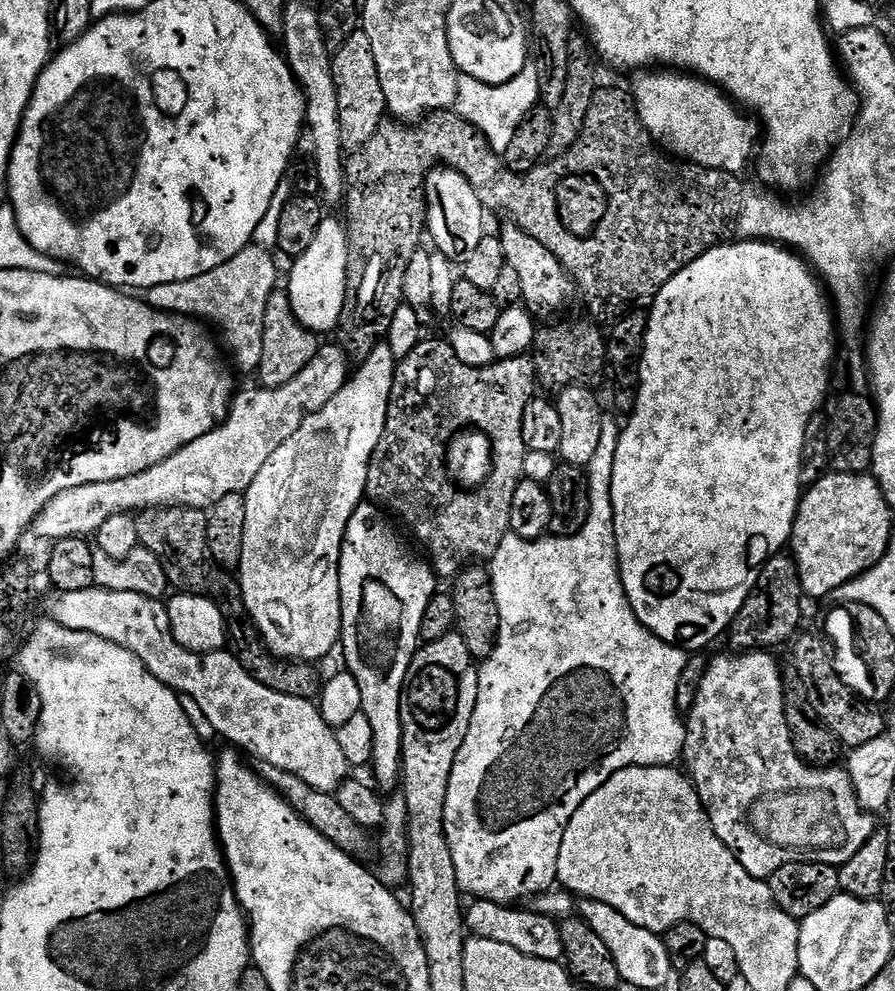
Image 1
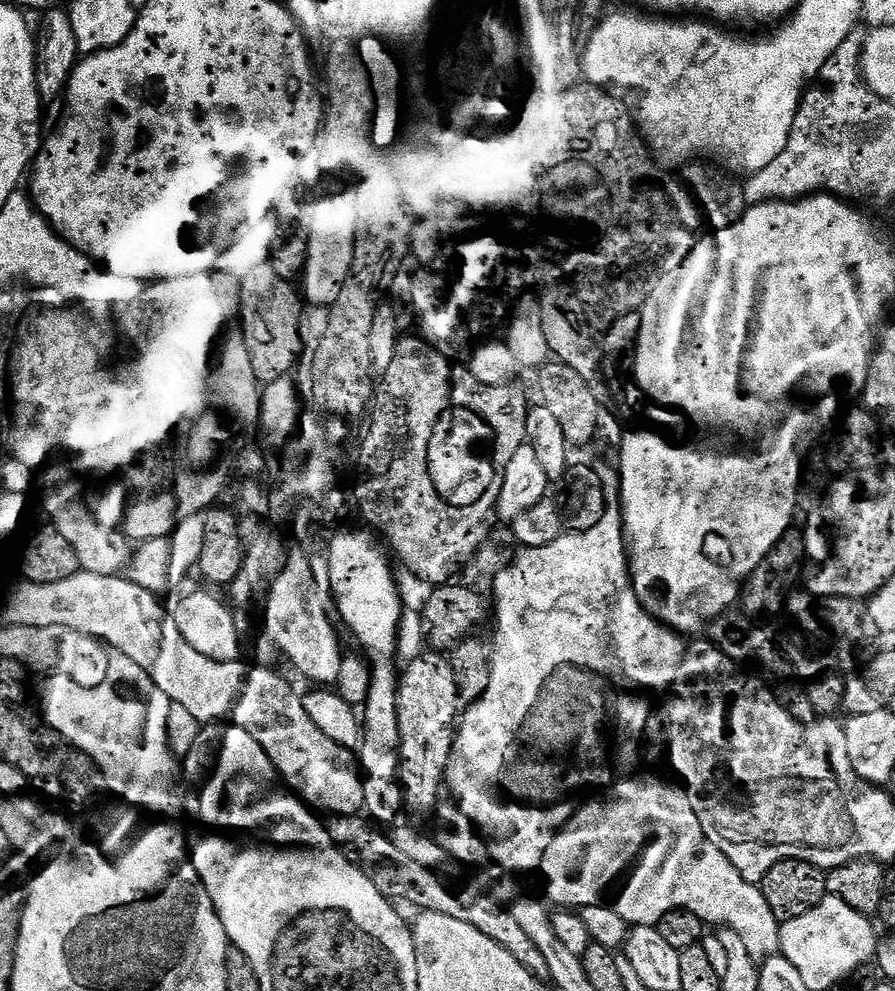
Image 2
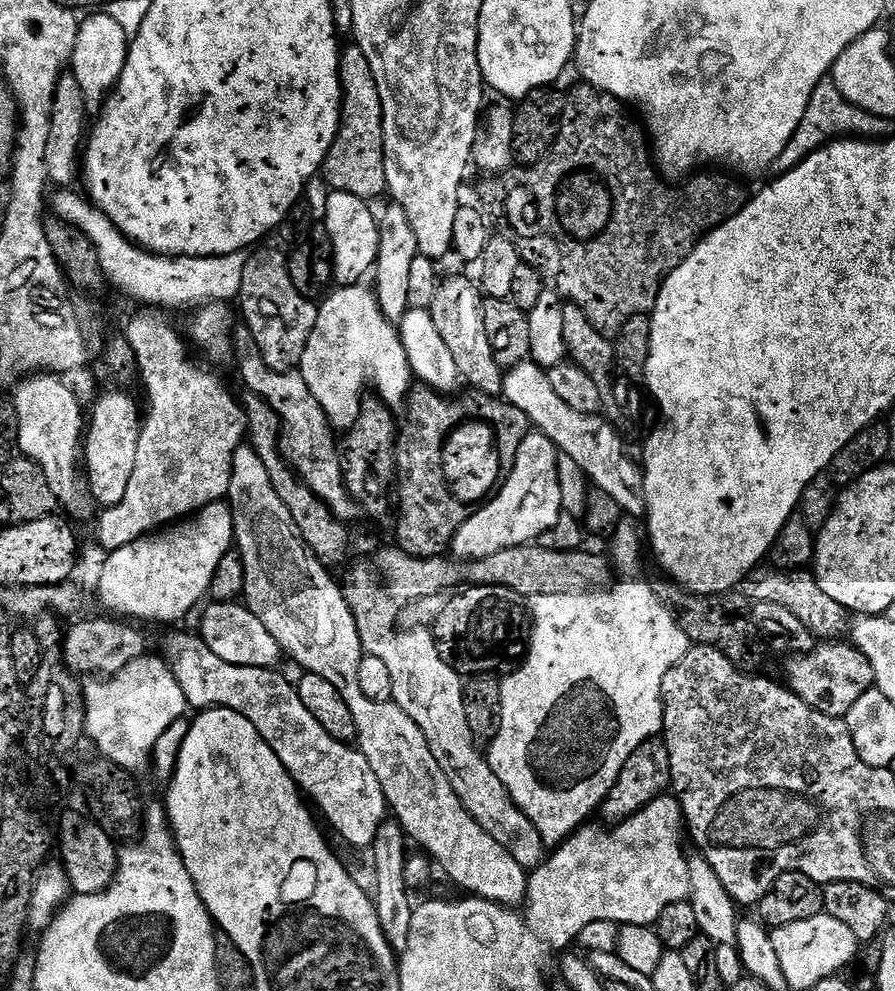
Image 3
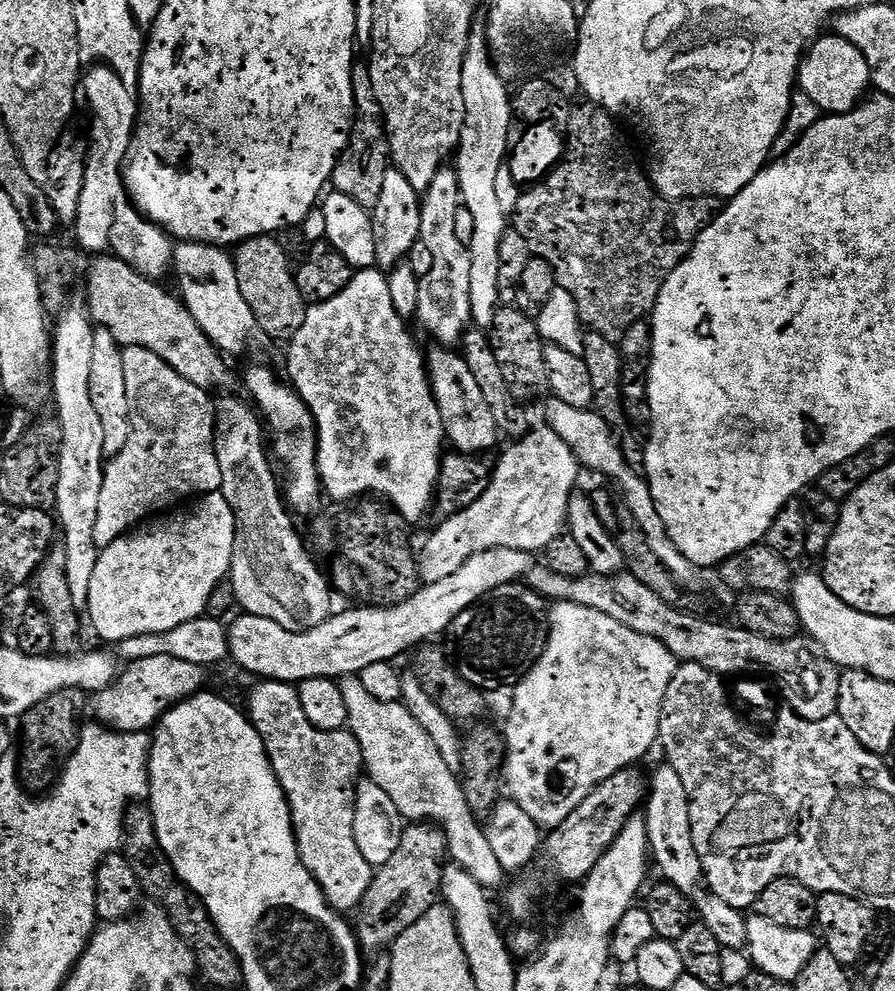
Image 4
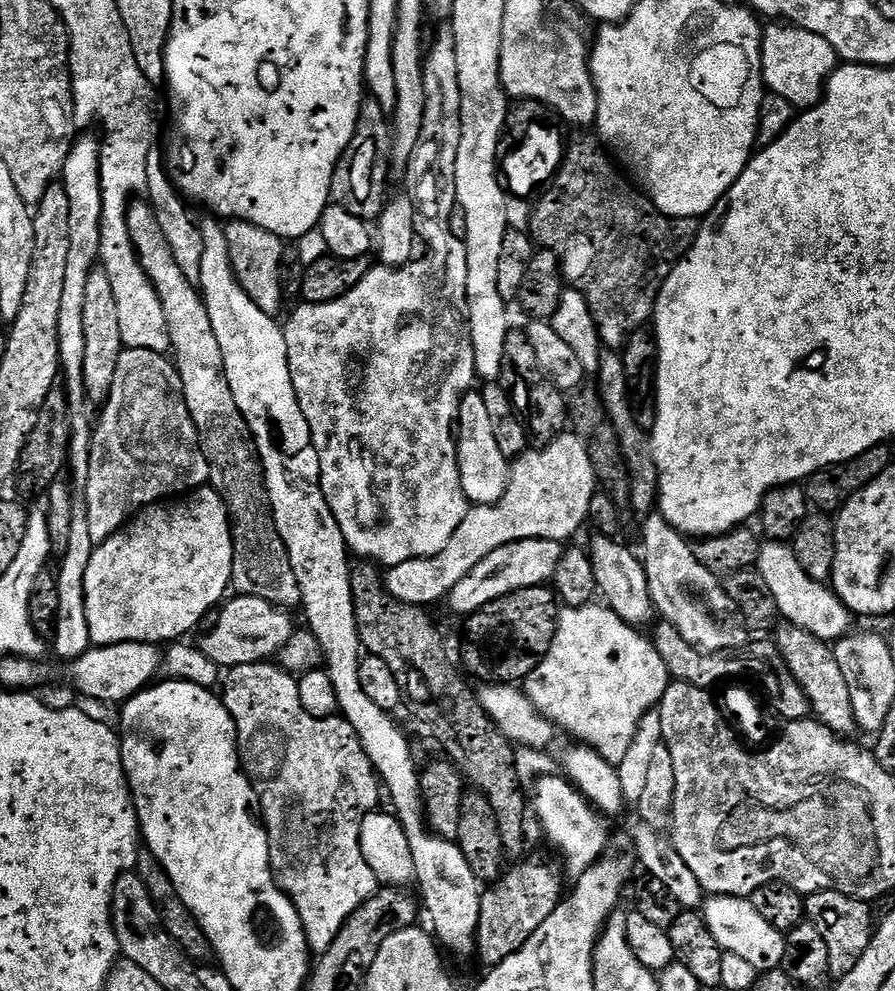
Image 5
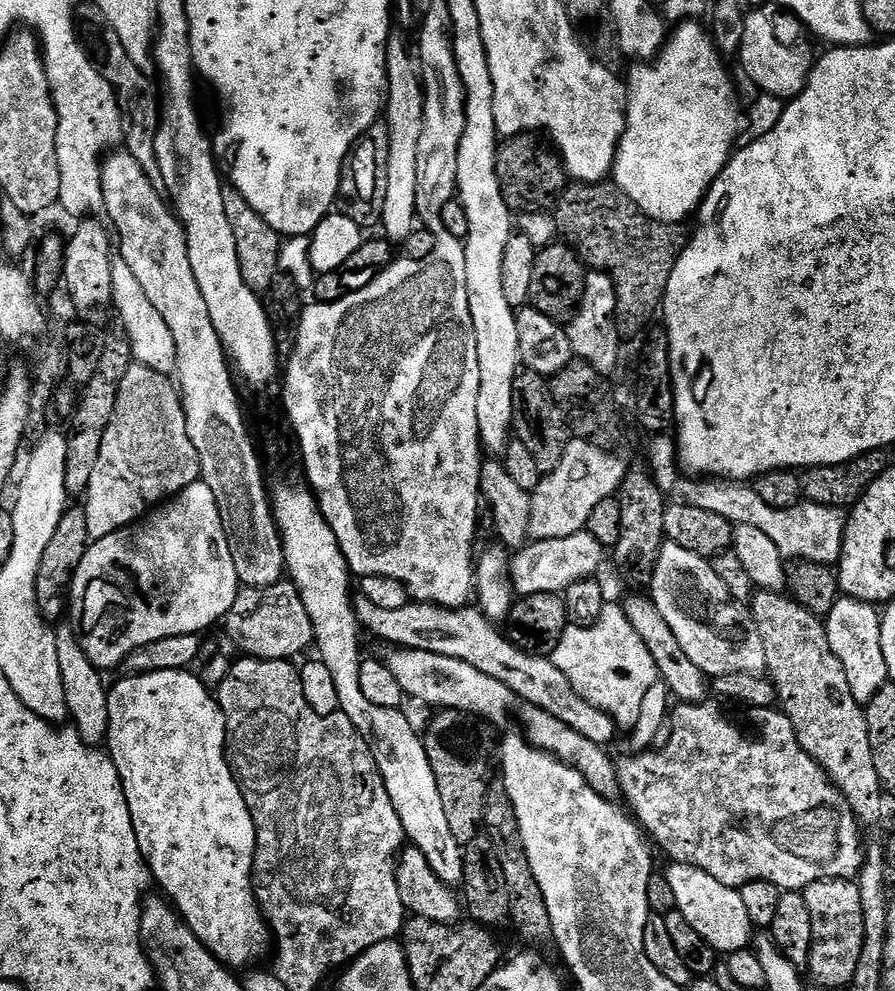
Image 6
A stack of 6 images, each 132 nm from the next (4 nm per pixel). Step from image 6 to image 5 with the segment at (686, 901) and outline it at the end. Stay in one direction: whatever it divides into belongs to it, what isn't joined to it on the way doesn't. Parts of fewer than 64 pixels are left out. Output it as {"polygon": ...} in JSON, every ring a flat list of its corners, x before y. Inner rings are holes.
{"polygon":[[713,896,704,900,702,915,720,949,738,954,738,958,750,962,757,973,775,972,783,965,788,949,785,933,774,930,774,926,770,926,770,922,766,922,766,918,754,910,751,899,743,896]]}

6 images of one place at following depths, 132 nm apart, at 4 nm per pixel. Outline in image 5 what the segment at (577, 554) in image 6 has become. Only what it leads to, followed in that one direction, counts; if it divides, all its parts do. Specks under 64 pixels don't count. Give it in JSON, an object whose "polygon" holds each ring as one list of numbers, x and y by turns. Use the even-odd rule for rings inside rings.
{"polygon":[[558,540,510,542,494,550,494,554,482,558,482,562,478,562,478,566,474,566,474,570,470,570,470,574,462,578,458,586,454,586,454,590,446,597,446,604,454,611,461,612,461,617,467,618,506,594,547,585,565,551,565,545]]}

